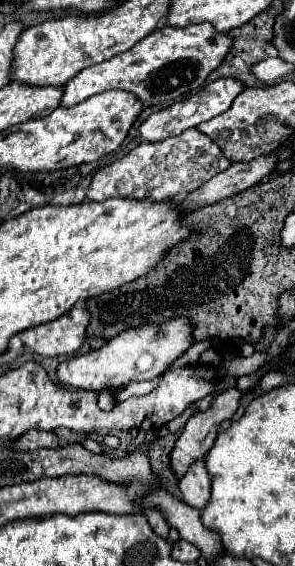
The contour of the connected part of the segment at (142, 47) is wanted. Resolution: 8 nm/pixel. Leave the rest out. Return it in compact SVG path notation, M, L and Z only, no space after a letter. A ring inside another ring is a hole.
M208 22L186 28L158 28L144 40L136 42L128 52L116 54L102 64L88 66L64 84L60 106L76 106L86 98L106 90L132 92L144 106L156 106L172 100L180 100L196 88L200 88L208 74L222 62L230 50L230 38L216 32ZM190 82L190 88L188 88Z

